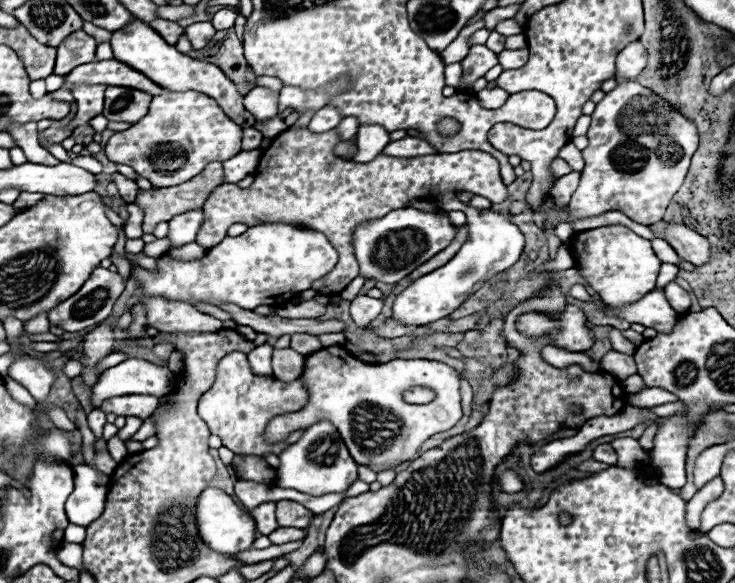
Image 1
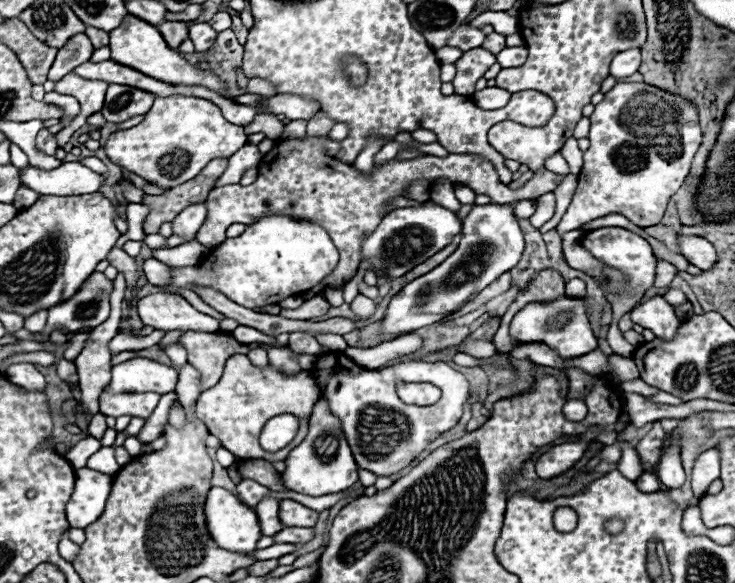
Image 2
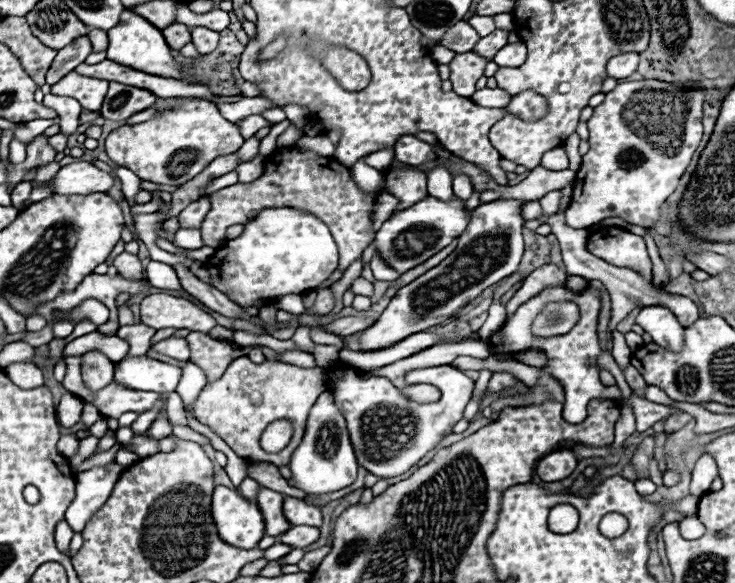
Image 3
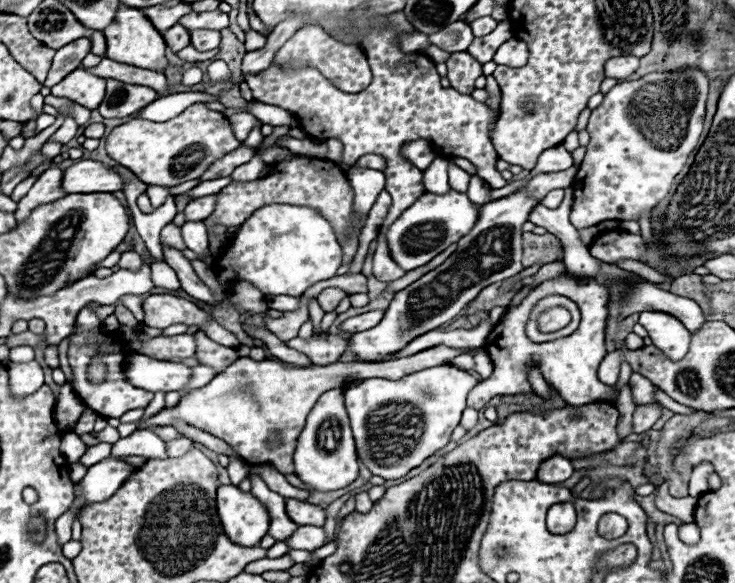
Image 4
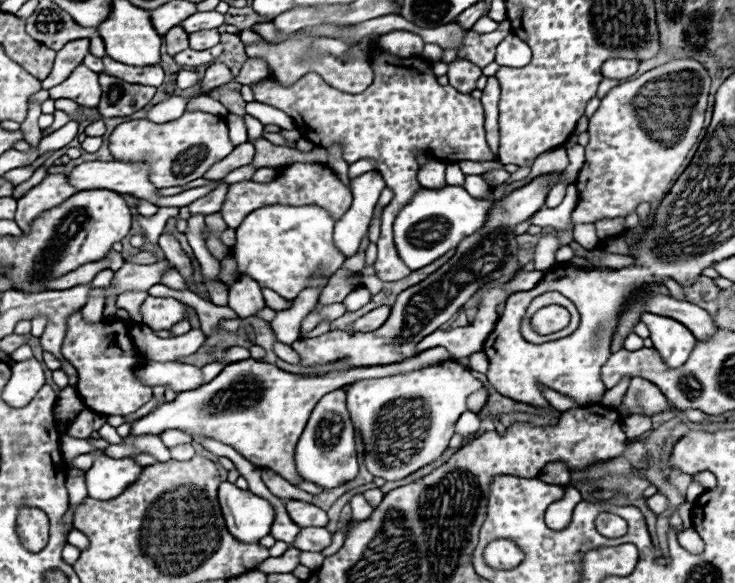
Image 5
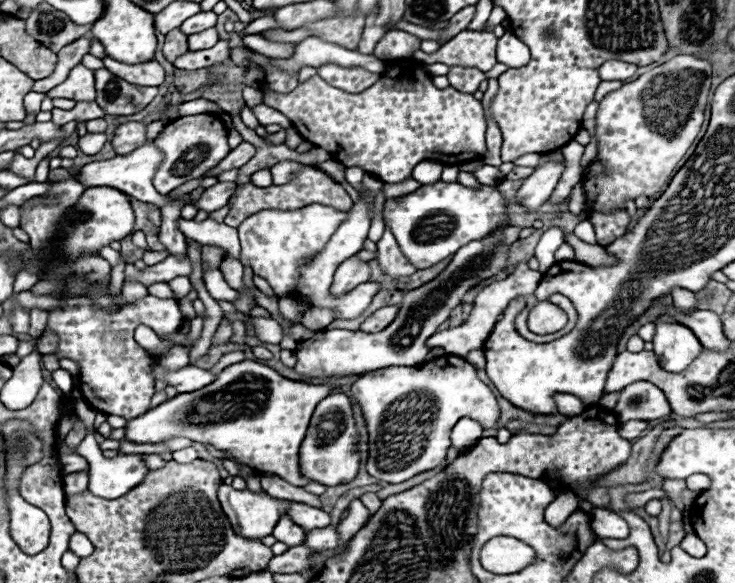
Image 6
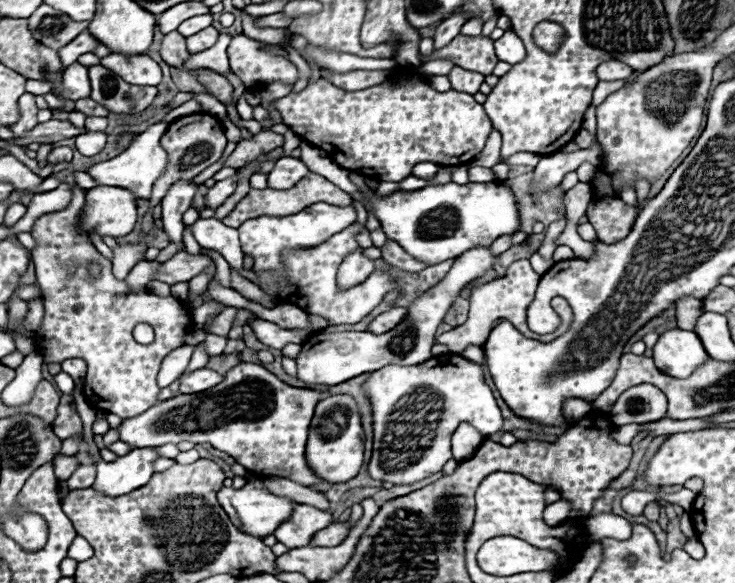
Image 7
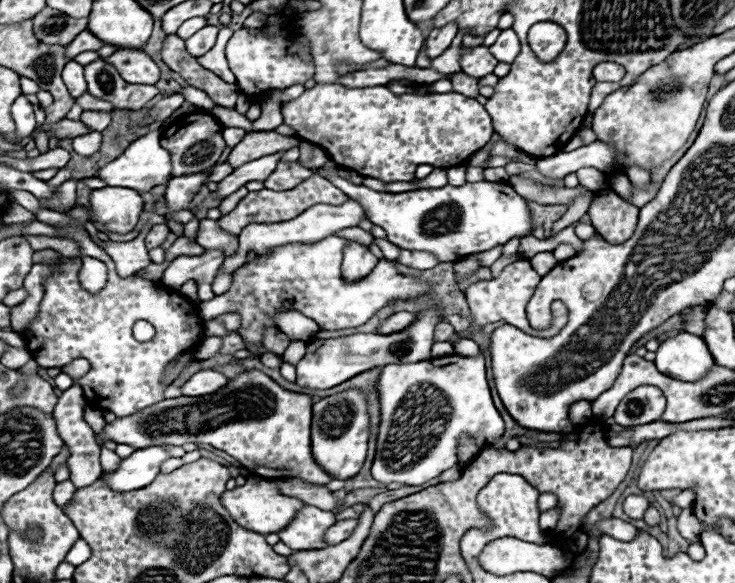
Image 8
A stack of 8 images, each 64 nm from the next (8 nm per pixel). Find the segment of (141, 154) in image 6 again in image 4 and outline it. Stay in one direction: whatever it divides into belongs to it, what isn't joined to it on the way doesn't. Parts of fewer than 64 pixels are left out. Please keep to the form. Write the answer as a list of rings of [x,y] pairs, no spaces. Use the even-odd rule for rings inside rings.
[[[80,160],[62,174],[62,188],[66,194],[90,194],[90,192],[116,192],[122,190],[124,180],[102,162]],[[230,176],[219,178],[216,180],[204,181],[199,185],[187,192],[190,200],[196,199],[202,196],[212,195],[220,192],[222,188],[226,187],[232,182]]]

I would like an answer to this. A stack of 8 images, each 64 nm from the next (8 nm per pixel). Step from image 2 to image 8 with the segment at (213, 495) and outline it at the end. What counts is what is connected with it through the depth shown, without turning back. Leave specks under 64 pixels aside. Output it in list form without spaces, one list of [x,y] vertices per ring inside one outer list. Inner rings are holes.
[[[250,474],[244,486],[234,488],[234,490],[226,490],[220,496],[220,502],[230,512],[230,516],[234,518],[236,524],[240,524],[246,530],[258,532],[258,534],[280,532],[280,528],[284,528],[284,524],[288,524],[288,520],[292,520],[292,516],[304,506],[304,502],[276,492],[276,480],[266,480],[256,474]]]

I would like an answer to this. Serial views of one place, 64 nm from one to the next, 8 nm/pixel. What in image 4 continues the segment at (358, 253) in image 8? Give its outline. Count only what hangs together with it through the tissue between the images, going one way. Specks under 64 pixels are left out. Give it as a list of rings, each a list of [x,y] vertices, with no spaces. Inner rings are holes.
[[[326,288],[326,290],[322,290],[320,294],[318,294],[318,304],[320,304],[320,308],[324,310],[324,312],[332,312],[338,304],[340,304],[340,300],[346,296],[346,292],[344,290],[340,290],[340,288]]]

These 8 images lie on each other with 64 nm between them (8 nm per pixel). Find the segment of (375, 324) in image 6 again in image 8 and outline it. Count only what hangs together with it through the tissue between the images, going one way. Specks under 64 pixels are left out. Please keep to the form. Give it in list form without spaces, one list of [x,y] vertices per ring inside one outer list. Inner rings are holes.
[[[396,312],[396,314],[392,314],[392,316],[388,316],[388,318],[384,318],[382,322],[380,322],[380,326],[378,326],[378,334],[392,334],[392,332],[400,332],[400,330],[404,330],[406,326],[410,326],[412,322],[414,322],[414,318],[416,318],[416,314],[412,314],[412,312]]]

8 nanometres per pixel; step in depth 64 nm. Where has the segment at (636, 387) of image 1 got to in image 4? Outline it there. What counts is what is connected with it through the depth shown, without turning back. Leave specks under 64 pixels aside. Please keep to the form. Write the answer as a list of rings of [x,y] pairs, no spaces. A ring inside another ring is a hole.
[[[657,389],[655,392],[655,398],[662,407],[676,414],[691,415],[695,413],[695,410],[677,403],[676,401],[671,399],[666,393],[659,389]]]

